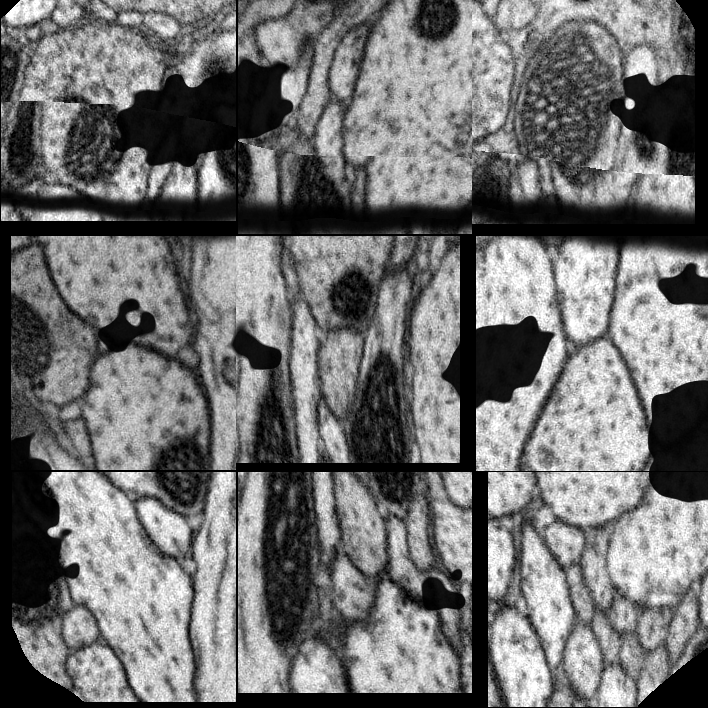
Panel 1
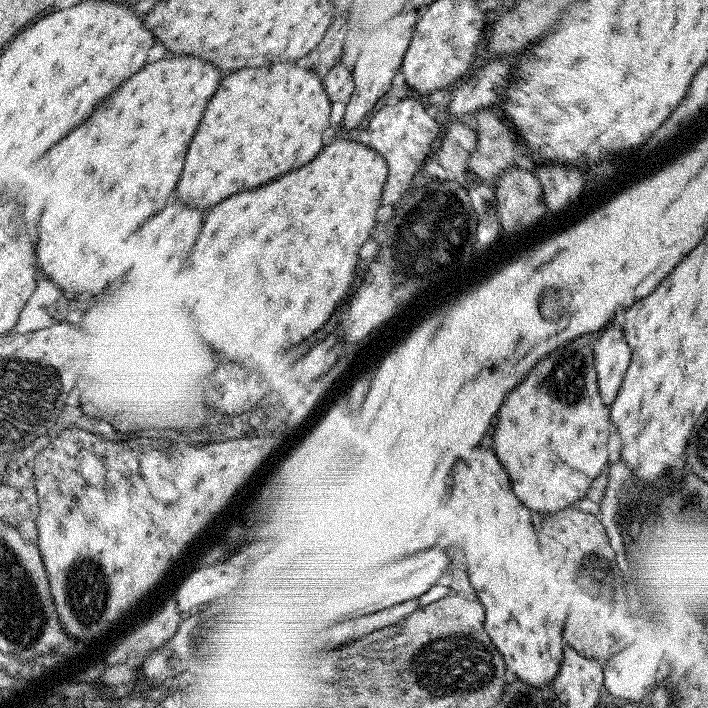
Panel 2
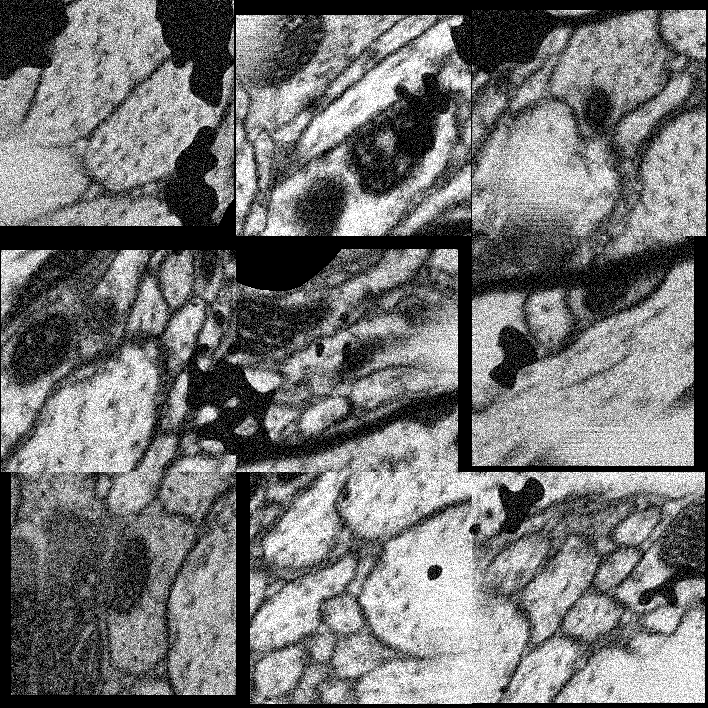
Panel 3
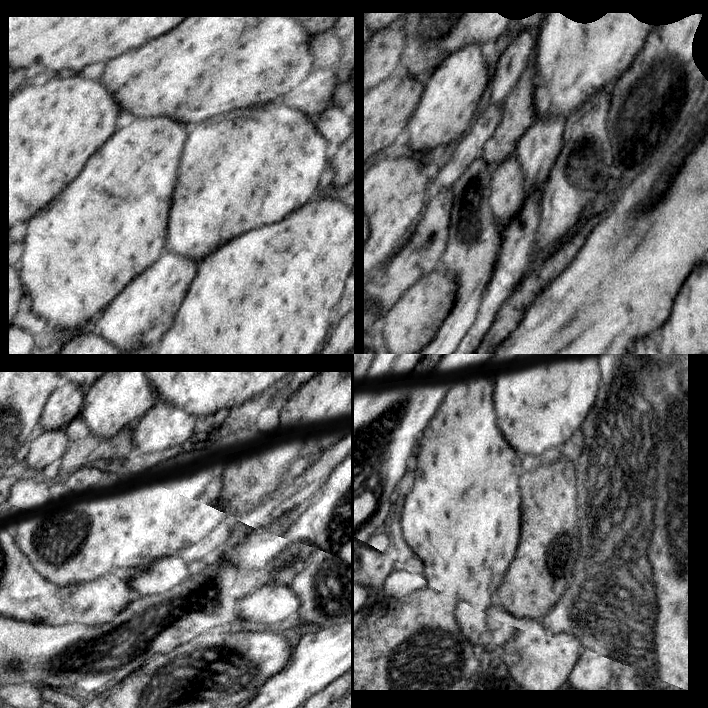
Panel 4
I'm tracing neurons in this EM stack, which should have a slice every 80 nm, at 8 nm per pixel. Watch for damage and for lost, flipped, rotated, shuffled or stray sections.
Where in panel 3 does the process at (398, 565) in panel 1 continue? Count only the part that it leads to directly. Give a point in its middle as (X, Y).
(179, 344)

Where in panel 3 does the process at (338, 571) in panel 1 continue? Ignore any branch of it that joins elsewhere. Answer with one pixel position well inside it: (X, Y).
(149, 317)

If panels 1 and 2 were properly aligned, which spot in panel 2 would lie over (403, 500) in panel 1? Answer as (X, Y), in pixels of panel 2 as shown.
(447, 195)

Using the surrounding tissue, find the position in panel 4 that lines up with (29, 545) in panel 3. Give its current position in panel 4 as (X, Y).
(670, 585)

